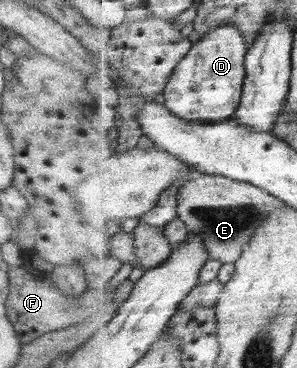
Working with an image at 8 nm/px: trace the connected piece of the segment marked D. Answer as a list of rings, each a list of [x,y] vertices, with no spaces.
[[[232,24],[205,34],[177,65],[164,88],[163,103],[174,115],[188,121],[219,124],[233,118],[239,108],[246,77],[249,48],[241,31]]]

